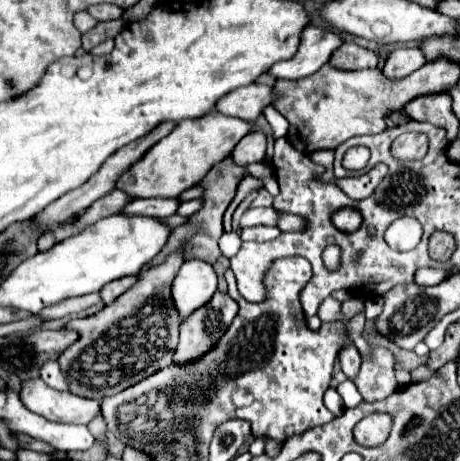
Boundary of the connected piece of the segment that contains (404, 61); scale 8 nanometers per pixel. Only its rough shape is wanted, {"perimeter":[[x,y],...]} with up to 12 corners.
{"perimeter":[[419,48],[394,50],[382,74],[406,78],[425,64]]}

